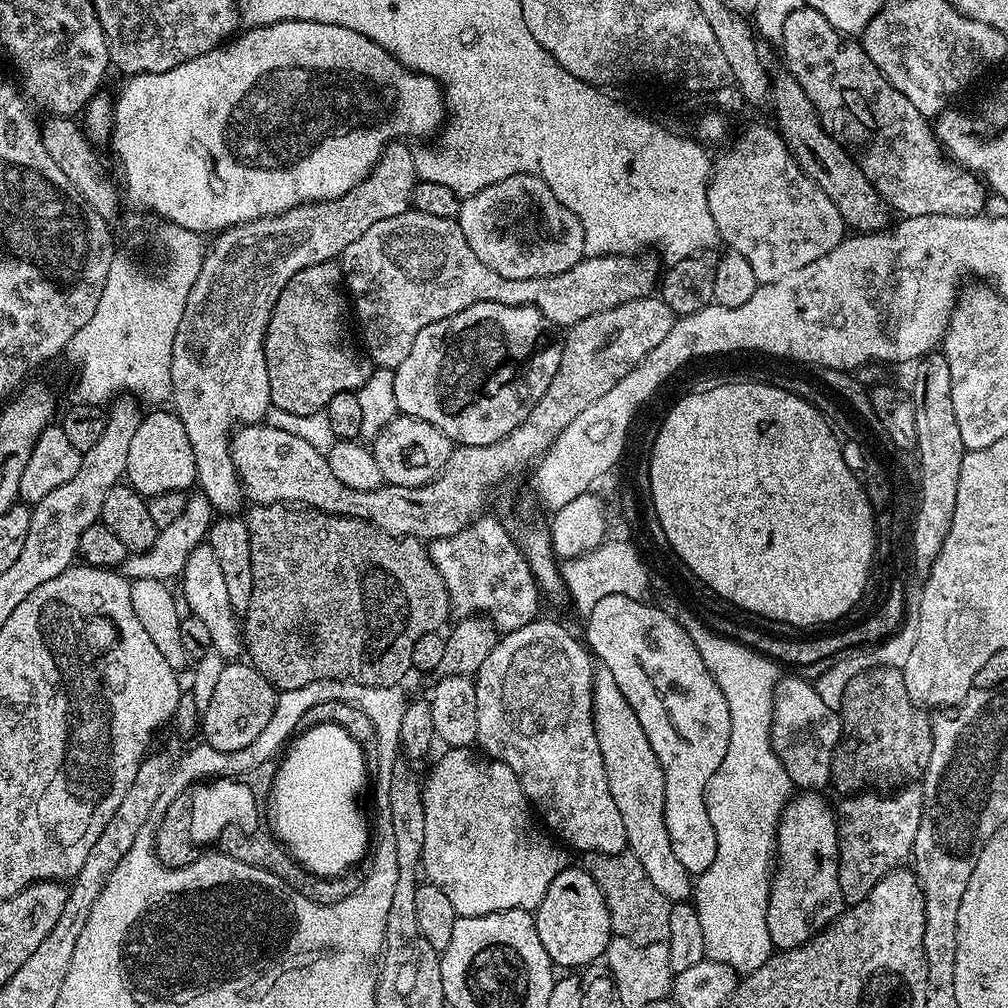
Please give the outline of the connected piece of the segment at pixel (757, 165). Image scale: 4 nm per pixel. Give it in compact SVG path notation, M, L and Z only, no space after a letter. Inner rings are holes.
M746 125L725 152L715 153L708 201L720 240L750 262L757 285L778 282L782 274L802 270L822 254L830 254L846 235L838 206L798 166L779 132L769 125Z

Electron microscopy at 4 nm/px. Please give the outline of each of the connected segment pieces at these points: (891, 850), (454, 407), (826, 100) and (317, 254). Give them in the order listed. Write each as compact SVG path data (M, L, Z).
M904 786L891 794L880 790L861 790L855 794L848 794L839 805L835 805L836 837L838 838L838 886L842 890L845 905L851 906L862 902L874 890L874 886L895 868L901 867L911 857L912 847L918 838L918 826L924 817L924 789L923 787Z
M478 302L474 306L466 306L466 310L423 328L414 338L414 346L410 346L410 354L406 354L404 361L394 369L394 396L397 399L398 413L430 422L430 426L442 430L442 434L446 434L446 438L450 438L453 445L490 446L490 442L498 442L506 438L506 434L514 431L528 417L530 410L534 410L538 398L546 394L546 386L550 386L555 372L558 371L558 362L563 353L561 333L556 325L549 322L546 314L542 314L542 310L530 306L506 306L498 302Z
M805 6L794 10L794 14L790 14L790 18L786 18L786 30L782 30L782 47L784 47L784 60L788 63L785 64L787 71L791 72L793 78L800 83L802 90L806 90L806 98L810 98L810 102L820 119L820 124L830 136L833 136L844 147L889 209L895 210L897 208L900 211L899 215L904 218L925 216L926 214L978 216L985 211L984 192L986 193L986 185L984 181L975 172L969 172L967 168L961 168L959 164L949 159L944 149L940 147L940 141L936 138L929 117L923 116L914 106L914 102L910 102L910 98L906 98L906 94L902 94L884 77L878 70L878 66L874 66L874 62L870 62L870 58L864 53L863 47L855 39L845 36L843 32L834 30L834 26L830 26L830 22L826 22L826 18L822 18L822 14L818 14L818 10Z
M404 144L387 145L371 174L342 198L301 204L277 216L227 228L205 251L178 334L174 334L170 404L186 426L186 438L190 438L194 450L199 491L217 513L239 513L240 503L246 500L232 461L230 441L237 428L261 423L272 408L264 338L280 296L294 274L306 270L306 266L336 260L374 222L412 208L412 191L418 183L416 158L413 149Z

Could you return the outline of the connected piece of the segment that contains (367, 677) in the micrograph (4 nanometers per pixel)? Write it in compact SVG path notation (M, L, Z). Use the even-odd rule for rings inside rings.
M258 504L249 509L246 519L250 530L250 566L254 566L254 594L242 620L250 620L252 626L254 622L268 624L272 620L272 676L268 676L268 672L262 672L264 668L261 668L259 672L262 676L280 690L304 687L308 682L319 680L343 680L348 684L361 684L366 687L403 685L404 675L413 671L414 642L418 642L422 634L440 632L443 624L447 625L450 620L446 582L442 582L442 574L438 574L438 566L434 566L431 551L426 547L425 541L416 540L412 536L391 536L365 520L329 516L326 512L309 510L303 506Z

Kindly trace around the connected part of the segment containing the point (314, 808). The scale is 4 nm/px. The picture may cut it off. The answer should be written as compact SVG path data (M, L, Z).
M334 723L301 732L281 759L270 793L275 835L297 863L308 872L335 878L367 855L370 830L358 808L358 796L368 767L359 744Z

